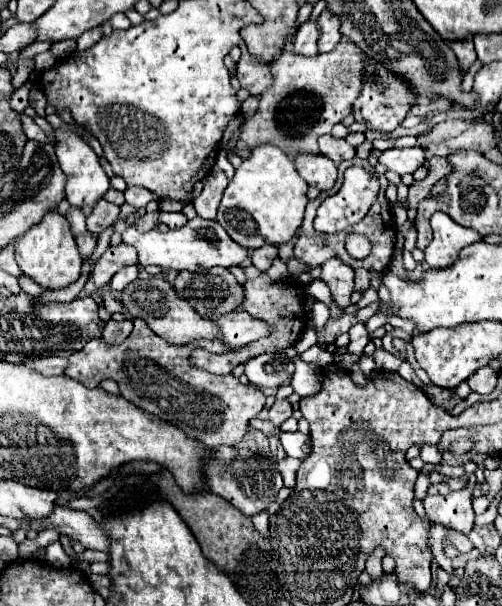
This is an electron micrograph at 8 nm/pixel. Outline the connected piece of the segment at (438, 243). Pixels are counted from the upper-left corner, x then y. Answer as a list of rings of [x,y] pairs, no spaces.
[[[436,212],[430,219],[433,239],[428,246],[426,262],[430,268],[448,268],[458,258],[464,246],[480,242],[482,236],[476,234],[472,228],[464,228],[456,224],[450,216],[443,212]]]

